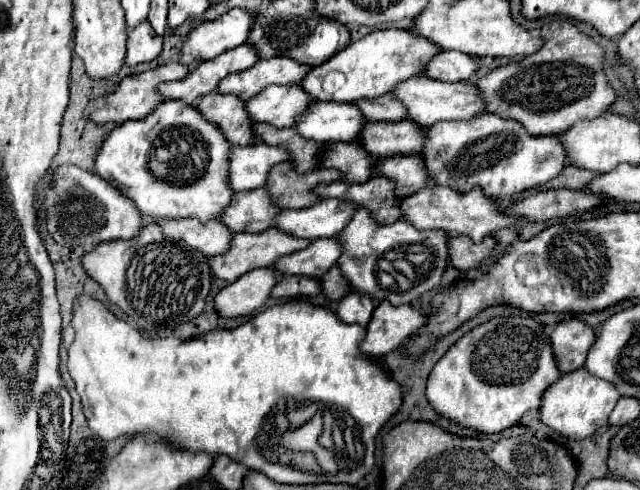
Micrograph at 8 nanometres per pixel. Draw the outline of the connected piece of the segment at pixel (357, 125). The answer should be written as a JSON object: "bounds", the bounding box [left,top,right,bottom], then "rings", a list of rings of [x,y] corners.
{"bounds":[294,102,366,144],"rings":[[[314,102],[294,128],[308,140],[332,144],[358,140],[364,124],[366,120],[356,104]]]}

